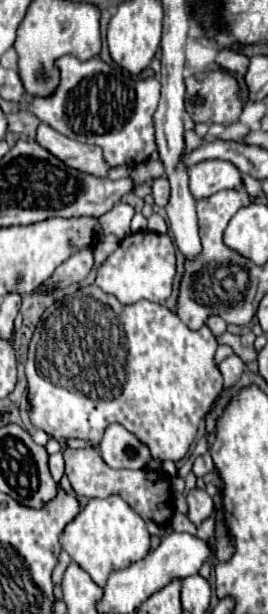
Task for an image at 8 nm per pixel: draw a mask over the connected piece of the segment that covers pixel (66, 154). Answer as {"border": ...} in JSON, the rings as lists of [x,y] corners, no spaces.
{"border":[[[39,124],[37,142],[43,148],[47,148],[51,154],[55,154],[61,162],[65,162],[69,168],[75,168],[75,170],[81,170],[99,178],[105,178],[107,172],[111,170],[99,146],[71,140],[47,124]]]}

